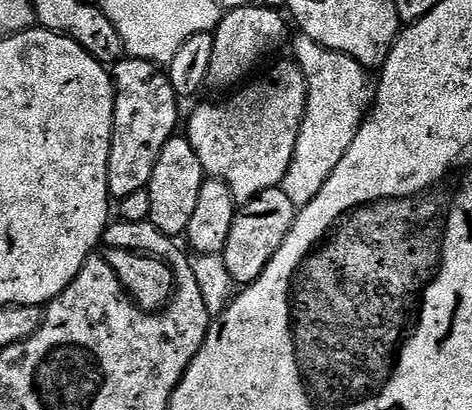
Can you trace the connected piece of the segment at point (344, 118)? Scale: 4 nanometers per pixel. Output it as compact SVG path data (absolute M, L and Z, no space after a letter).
M300 33L294 35L292 58L301 67L305 78L307 101L299 137L295 141L295 157L291 157L291 165L280 189L287 193L293 206L300 209L319 197L319 189L327 185L327 177L335 173L335 165L343 161L343 153L351 149L351 141L355 141L365 116L371 110L375 87L371 79L369 83L370 72L359 65L359 61L327 49L311 37Z

